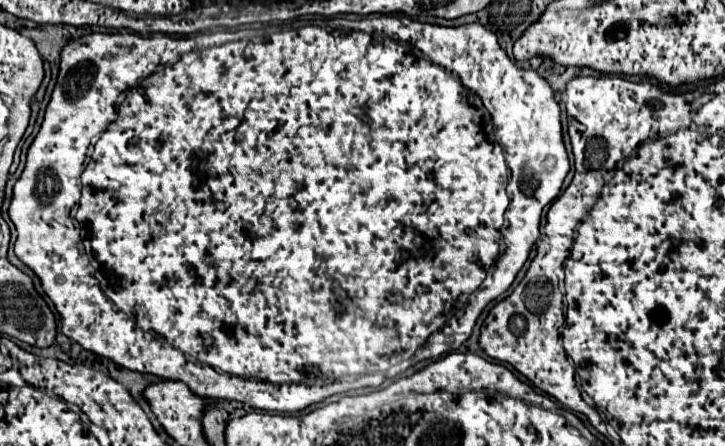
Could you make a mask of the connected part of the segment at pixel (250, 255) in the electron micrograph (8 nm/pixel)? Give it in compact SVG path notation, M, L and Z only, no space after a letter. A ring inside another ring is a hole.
M392 14L374 19L364 17L360 21L338 19L338 27L308 25L270 35L262 35L260 31L214 31L194 37L168 37L158 33L138 35L130 31L88 33L70 41L60 53L58 81L46 107L42 129L28 149L26 167L14 185L8 217L18 231L14 245L16 257L40 277L46 295L62 315L62 333L80 343L86 351L112 359L114 363L138 373L182 381L200 397L240 401L264 411L298 413L310 405L322 403L330 395L370 385L373 388L363 395L382 393L386 397L384 389L392 385L387 380L387 371L392 365L410 359L414 353L416 361L422 361L436 359L438 353L448 349L456 351L472 335L472 327L480 311L508 291L514 277L526 263L532 245L540 237L538 227L542 209L558 197L568 171L570 163L562 141L560 105L554 99L552 87L534 69L516 67L516 63L498 45L496 33L486 29L482 23L442 27L407 15ZM122 93L124 101L116 105ZM96 135L100 135L100 139L94 143L92 159L84 167L86 149ZM504 211L508 227L502 235L504 251L500 255L500 227L504 223ZM84 253L88 253L90 259L86 259Z

